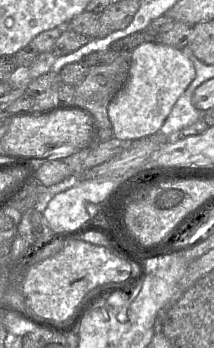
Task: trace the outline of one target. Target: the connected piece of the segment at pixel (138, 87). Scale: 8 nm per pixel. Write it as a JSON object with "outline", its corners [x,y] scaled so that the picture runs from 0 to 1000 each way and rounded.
{"outline":[[[738,121],[668,124],[617,147],[598,224],[505,302],[528,391],[640,402],[743,385],[804,307],[916,218],[893,172],[850,144]]]}

